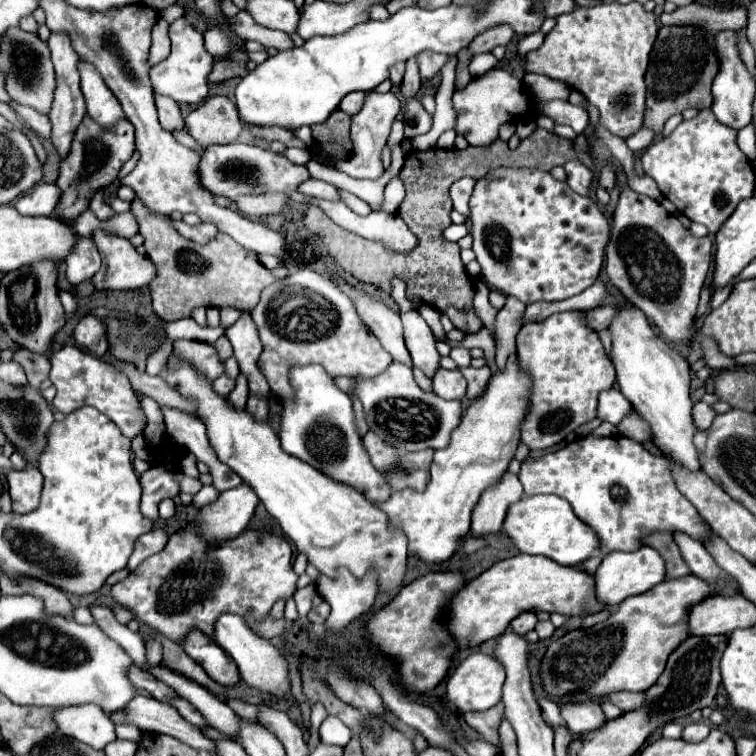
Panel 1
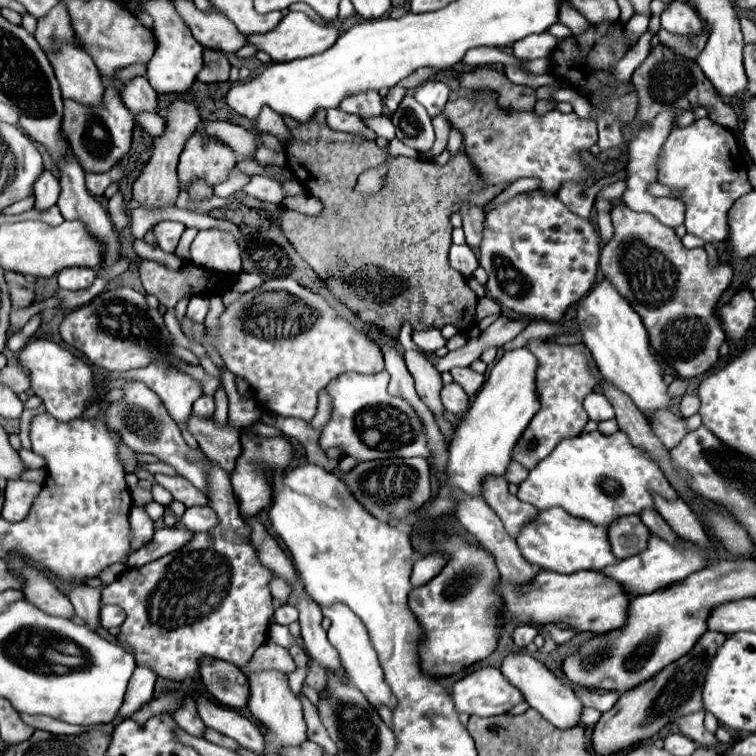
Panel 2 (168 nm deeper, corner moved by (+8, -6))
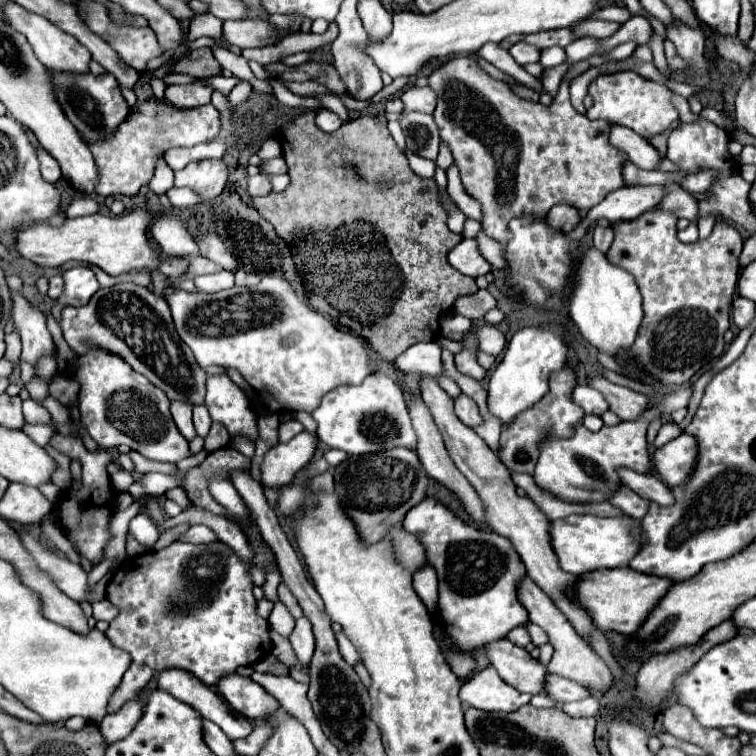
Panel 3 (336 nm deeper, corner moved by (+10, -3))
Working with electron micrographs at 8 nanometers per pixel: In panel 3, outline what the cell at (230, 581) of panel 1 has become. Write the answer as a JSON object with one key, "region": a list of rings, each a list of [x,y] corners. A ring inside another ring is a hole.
{"region":[[[174,542],[158,552],[148,552],[140,556],[126,558],[116,570],[106,588],[106,600],[118,606],[120,614],[110,622],[106,630],[108,640],[130,652],[132,664],[126,670],[114,700],[110,700],[110,712],[116,712],[126,700],[132,700],[148,680],[168,668],[180,668],[192,672],[206,686],[216,686],[216,682],[234,672],[238,666],[252,666],[270,654],[270,626],[268,620],[256,614],[256,600],[252,596],[252,564],[244,562],[236,552],[224,542],[212,544],[186,544]]]}

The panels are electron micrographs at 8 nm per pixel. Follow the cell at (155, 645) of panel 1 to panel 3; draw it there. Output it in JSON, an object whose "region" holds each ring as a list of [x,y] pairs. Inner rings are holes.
{"region":[[[140,692],[134,700],[128,700],[118,712],[104,716],[100,724],[100,732],[102,736],[106,736],[108,744],[112,744],[114,740],[122,740],[124,736],[130,734],[130,728],[134,728],[134,724],[142,716],[142,706],[144,702],[142,702],[142,692]]]}

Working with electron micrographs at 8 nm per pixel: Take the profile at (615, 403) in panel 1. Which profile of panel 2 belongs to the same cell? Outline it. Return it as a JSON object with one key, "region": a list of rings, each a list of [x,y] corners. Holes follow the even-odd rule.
{"region":[[[594,391],[584,399],[584,409],[592,421],[604,421],[604,419],[614,417],[612,405],[608,403],[608,399],[600,391]]]}

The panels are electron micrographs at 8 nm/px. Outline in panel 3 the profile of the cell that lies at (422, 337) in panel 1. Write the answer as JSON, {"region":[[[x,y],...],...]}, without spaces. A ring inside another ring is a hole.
{"region":[[[422,374],[420,376],[420,390],[422,390],[422,400],[426,402],[426,406],[432,412],[432,418],[438,426],[438,430],[444,436],[444,444],[446,450],[450,454],[450,458],[454,460],[454,464],[458,466],[458,470],[466,476],[466,480],[474,486],[474,490],[478,492],[478,496],[482,496],[482,502],[486,504],[486,516],[490,516],[490,528],[508,538],[514,546],[514,550],[520,554],[524,566],[526,566],[526,574],[554,600],[554,604],[566,614],[566,618],[570,620],[570,624],[576,628],[576,632],[588,640],[588,634],[596,628],[590,620],[590,616],[578,608],[574,602],[570,602],[566,598],[566,588],[576,580],[574,576],[570,576],[568,572],[562,572],[562,568],[558,566],[558,560],[554,556],[554,550],[550,548],[550,534],[548,534],[548,524],[550,520],[546,518],[546,514],[528,498],[520,498],[516,494],[516,486],[508,476],[506,466],[498,460],[498,456],[494,456],[494,452],[490,452],[490,448],[486,446],[486,442],[476,436],[466,424],[462,424],[458,420],[458,416],[454,414],[454,404],[452,398],[438,386],[436,378]]]}

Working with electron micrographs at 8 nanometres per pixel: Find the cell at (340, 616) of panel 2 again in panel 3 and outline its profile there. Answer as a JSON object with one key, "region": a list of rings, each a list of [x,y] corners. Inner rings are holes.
{"region":[[[338,632],[338,634],[336,634],[336,642],[338,642],[340,654],[342,654],[342,658],[346,660],[346,664],[356,666],[356,664],[360,662],[360,652],[358,652],[358,648],[352,644],[352,640],[350,640],[344,632]]]}

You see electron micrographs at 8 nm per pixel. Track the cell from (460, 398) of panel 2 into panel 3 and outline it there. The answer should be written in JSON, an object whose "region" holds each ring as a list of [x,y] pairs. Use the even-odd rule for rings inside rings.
{"region":[[[460,394],[460,396],[454,398],[454,412],[468,426],[474,426],[474,424],[480,424],[482,422],[482,418],[478,414],[478,406],[466,394]]]}

